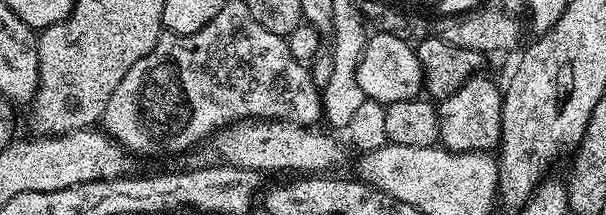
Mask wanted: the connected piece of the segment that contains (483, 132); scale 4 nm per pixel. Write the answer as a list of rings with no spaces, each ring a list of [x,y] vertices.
[[[484,75],[468,79],[459,90],[438,102],[439,141],[452,153],[485,153],[494,150],[501,139],[503,89]]]

